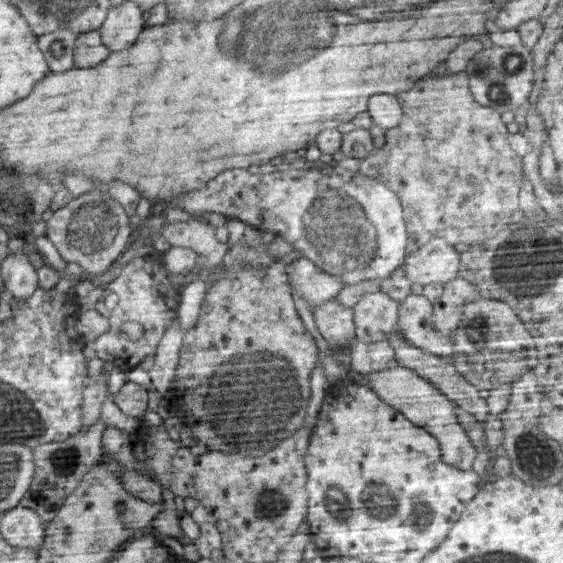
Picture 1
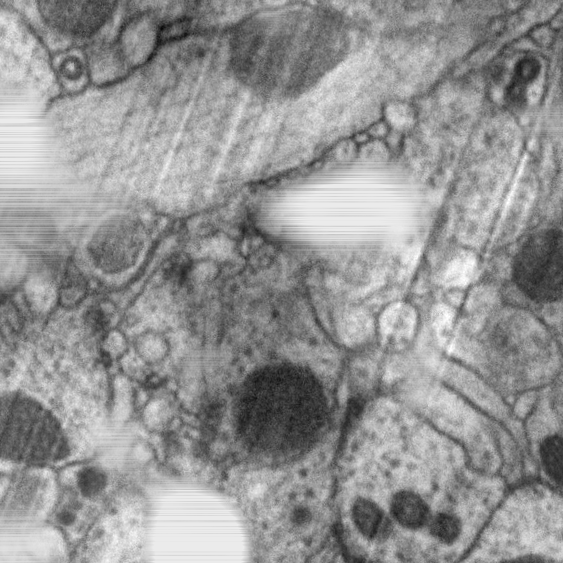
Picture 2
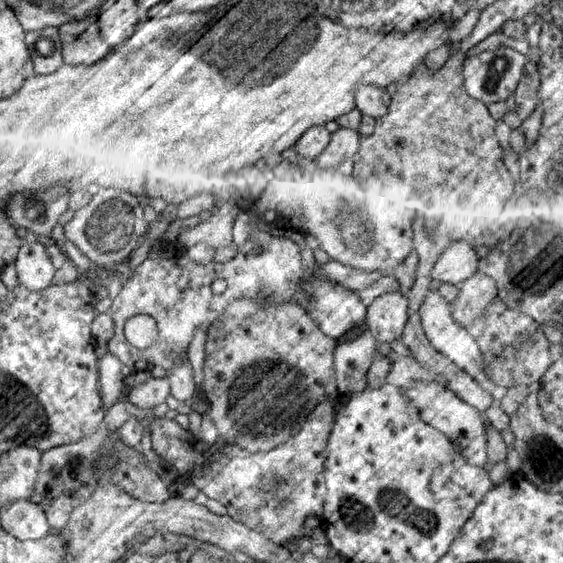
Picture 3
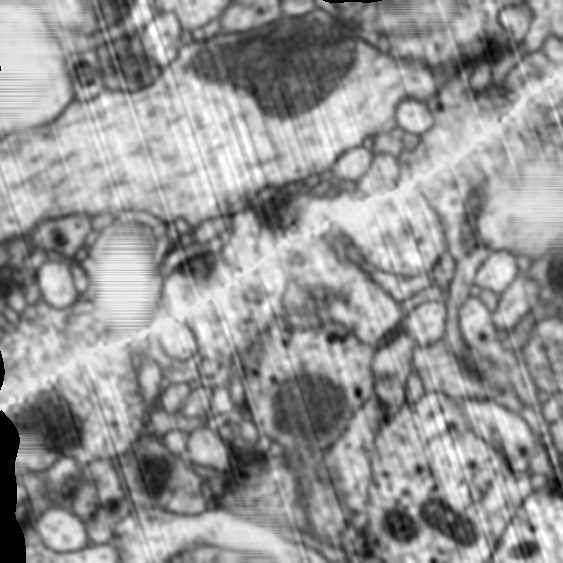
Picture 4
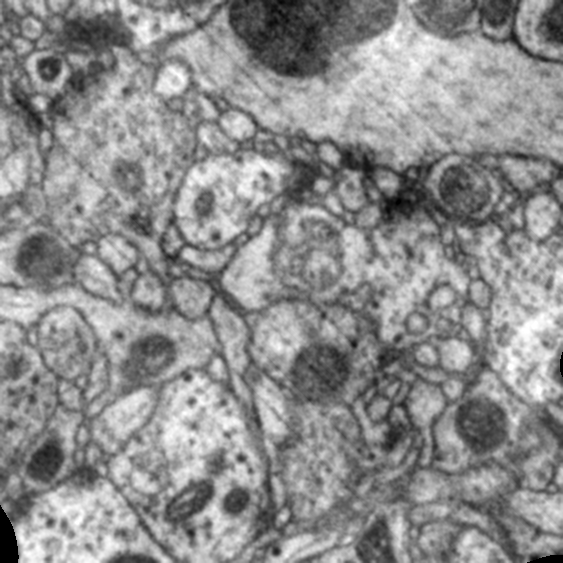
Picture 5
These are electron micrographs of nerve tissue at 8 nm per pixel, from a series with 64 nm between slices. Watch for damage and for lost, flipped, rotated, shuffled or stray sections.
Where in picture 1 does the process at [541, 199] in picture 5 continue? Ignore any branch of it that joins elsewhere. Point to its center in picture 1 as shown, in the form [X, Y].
[19, 276]

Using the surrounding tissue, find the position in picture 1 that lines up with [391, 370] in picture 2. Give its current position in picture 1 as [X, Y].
[367, 361]

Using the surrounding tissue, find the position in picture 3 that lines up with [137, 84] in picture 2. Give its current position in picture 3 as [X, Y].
[110, 66]

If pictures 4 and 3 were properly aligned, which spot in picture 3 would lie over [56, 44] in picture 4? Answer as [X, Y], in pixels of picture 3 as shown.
[14, 18]

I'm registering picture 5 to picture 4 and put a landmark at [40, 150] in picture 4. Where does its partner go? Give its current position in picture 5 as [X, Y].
[547, 84]

